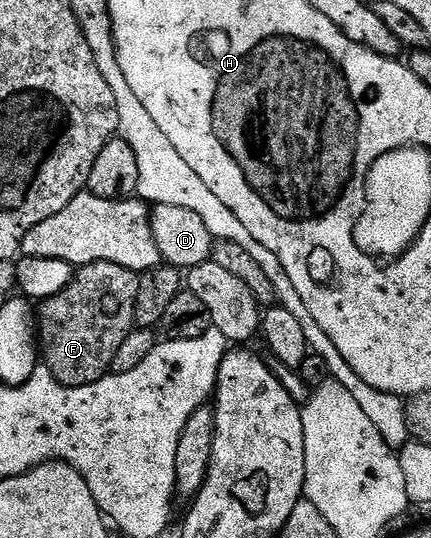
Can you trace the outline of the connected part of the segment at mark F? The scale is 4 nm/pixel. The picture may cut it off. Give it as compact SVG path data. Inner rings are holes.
M97 261L81 266L75 272L70 285L60 295L52 295L37 306L37 340L40 342L40 357L61 385L84 387L96 383L110 373L112 359L120 351L124 339L135 329L134 308L140 291L140 276L120 263Z

